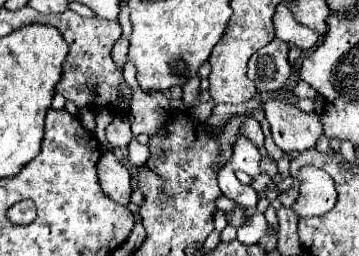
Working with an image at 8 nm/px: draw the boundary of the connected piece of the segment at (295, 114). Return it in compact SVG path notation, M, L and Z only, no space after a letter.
M267 101L263 111L271 125L275 145L285 153L305 151L323 135L323 123L317 113L307 113L295 105L277 101Z

